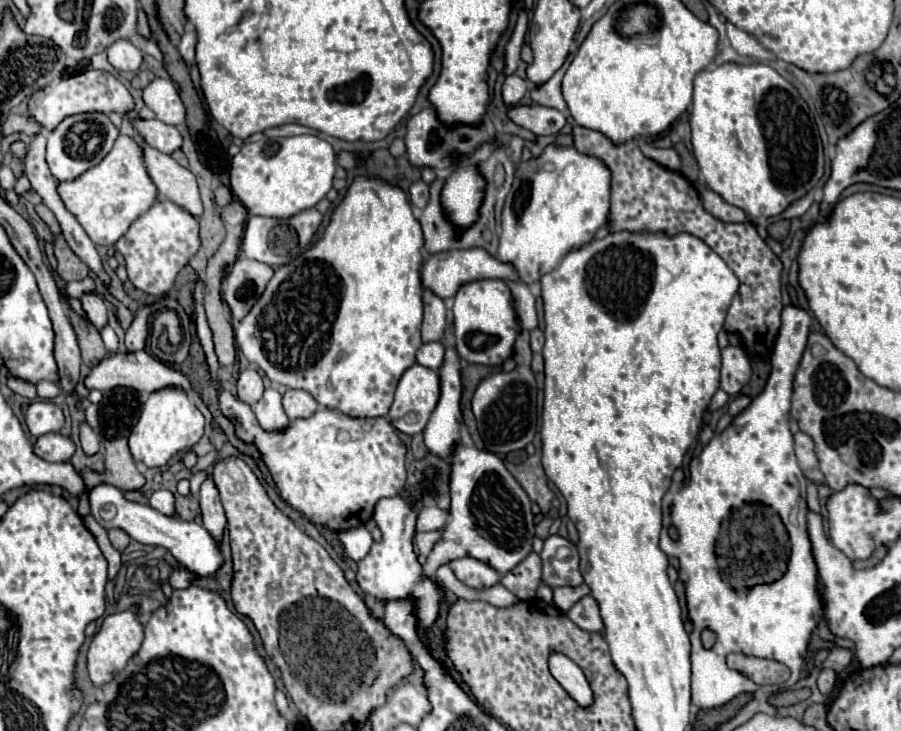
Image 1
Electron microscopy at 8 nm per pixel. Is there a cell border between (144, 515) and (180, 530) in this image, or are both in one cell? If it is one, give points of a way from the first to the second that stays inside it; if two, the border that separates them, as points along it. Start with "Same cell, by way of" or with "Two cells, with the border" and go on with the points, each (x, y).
Same cell, by way of (162, 523)

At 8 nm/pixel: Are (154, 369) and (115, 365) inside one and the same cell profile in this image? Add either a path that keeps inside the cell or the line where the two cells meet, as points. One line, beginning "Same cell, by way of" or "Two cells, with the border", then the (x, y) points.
Same cell, by way of (132, 369)

